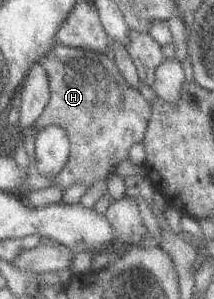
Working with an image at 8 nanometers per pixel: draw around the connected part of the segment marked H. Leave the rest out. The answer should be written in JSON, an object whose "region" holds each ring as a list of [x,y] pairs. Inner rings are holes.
{"region":[[[54,43],[49,52],[38,61],[40,67],[47,74],[50,94],[45,109],[42,110],[38,119],[32,124],[30,130],[22,131],[21,142],[28,159],[28,166],[25,171],[25,182],[30,190],[40,190],[49,186],[57,186],[64,191],[71,184],[81,182],[84,188],[88,189],[94,182],[106,182],[109,176],[114,173],[114,166],[118,162],[128,160],[128,151],[132,145],[142,141],[144,129],[150,117],[151,106],[145,102],[139,92],[126,86],[124,80],[118,74],[114,62],[111,61],[109,54],[100,54],[80,48],[70,48],[62,44]],[[45,126],[56,126],[62,128],[69,141],[69,150],[66,162],[62,170],[54,177],[44,178],[32,162],[33,146],[35,138],[34,130],[39,131]]]}

